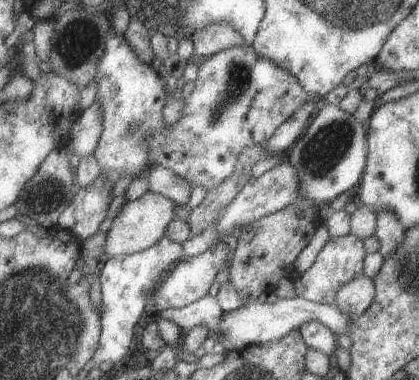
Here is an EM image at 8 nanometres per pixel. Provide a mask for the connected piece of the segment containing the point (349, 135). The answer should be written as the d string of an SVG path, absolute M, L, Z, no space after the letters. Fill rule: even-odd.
M323 105L305 133L285 153L297 170L300 183L298 197L307 198L317 205L319 202L329 203L337 195L351 190L362 178L366 164L366 143L365 125L339 106Z

